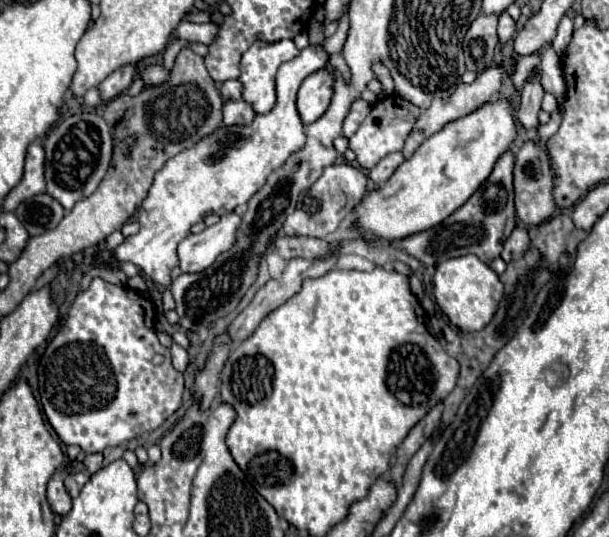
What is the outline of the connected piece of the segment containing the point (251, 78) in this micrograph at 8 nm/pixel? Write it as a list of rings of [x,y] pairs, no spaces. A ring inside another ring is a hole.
[[[283,39],[277,43],[257,41],[243,53],[241,65],[239,65],[239,69],[241,69],[239,83],[243,87],[241,97],[243,97],[243,101],[249,101],[249,105],[253,107],[255,113],[269,113],[271,111],[271,107],[275,105],[275,73],[281,63],[291,61],[297,55],[299,55],[299,49],[295,47],[295,43],[291,39]]]

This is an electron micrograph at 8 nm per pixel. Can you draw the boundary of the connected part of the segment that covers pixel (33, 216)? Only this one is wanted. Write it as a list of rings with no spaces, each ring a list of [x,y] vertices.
[[[43,193],[43,195],[35,195],[27,201],[23,201],[15,209],[15,215],[25,225],[29,235],[41,235],[41,233],[57,227],[57,223],[65,215],[65,209],[53,197]]]

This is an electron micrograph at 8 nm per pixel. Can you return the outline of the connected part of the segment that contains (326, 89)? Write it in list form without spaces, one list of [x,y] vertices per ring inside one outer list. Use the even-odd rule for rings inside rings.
[[[329,67],[311,73],[299,87],[297,111],[305,125],[317,121],[333,97],[333,73]]]

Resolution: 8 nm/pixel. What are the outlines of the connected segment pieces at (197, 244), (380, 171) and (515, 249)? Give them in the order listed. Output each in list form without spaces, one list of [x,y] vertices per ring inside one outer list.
[[[237,211],[225,213],[217,225],[203,229],[197,235],[189,235],[179,243],[179,267],[183,273],[205,271],[221,253],[233,247],[241,215]]]
[[[397,151],[397,153],[391,153],[391,155],[387,155],[387,157],[383,157],[371,171],[369,171],[369,177],[377,183],[377,185],[381,185],[381,183],[385,183],[393,173],[395,173],[395,169],[403,163],[405,159],[403,159],[403,155]]]
[[[517,227],[517,229],[513,229],[513,233],[509,235],[509,239],[505,241],[501,257],[505,259],[505,263],[509,263],[509,261],[513,261],[513,259],[521,259],[527,249],[529,249],[527,229],[525,229],[525,227]]]

